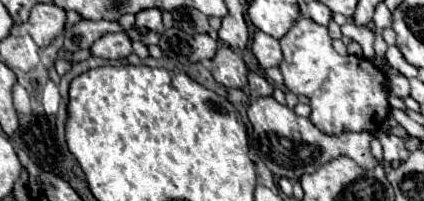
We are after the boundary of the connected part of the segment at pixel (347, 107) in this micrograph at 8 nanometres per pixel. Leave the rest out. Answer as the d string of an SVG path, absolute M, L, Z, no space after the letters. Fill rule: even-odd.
M298 18L290 32L280 38L280 46L284 52L284 60L280 64L280 72L284 76L284 86L294 94L304 94L310 98L312 114L318 114L318 122L314 122L322 132L374 132L382 126L386 120L390 108L388 108L388 80L386 74L382 74L370 60L358 58L358 56L340 56L332 48L332 38L328 36L328 28L316 24L310 18Z

